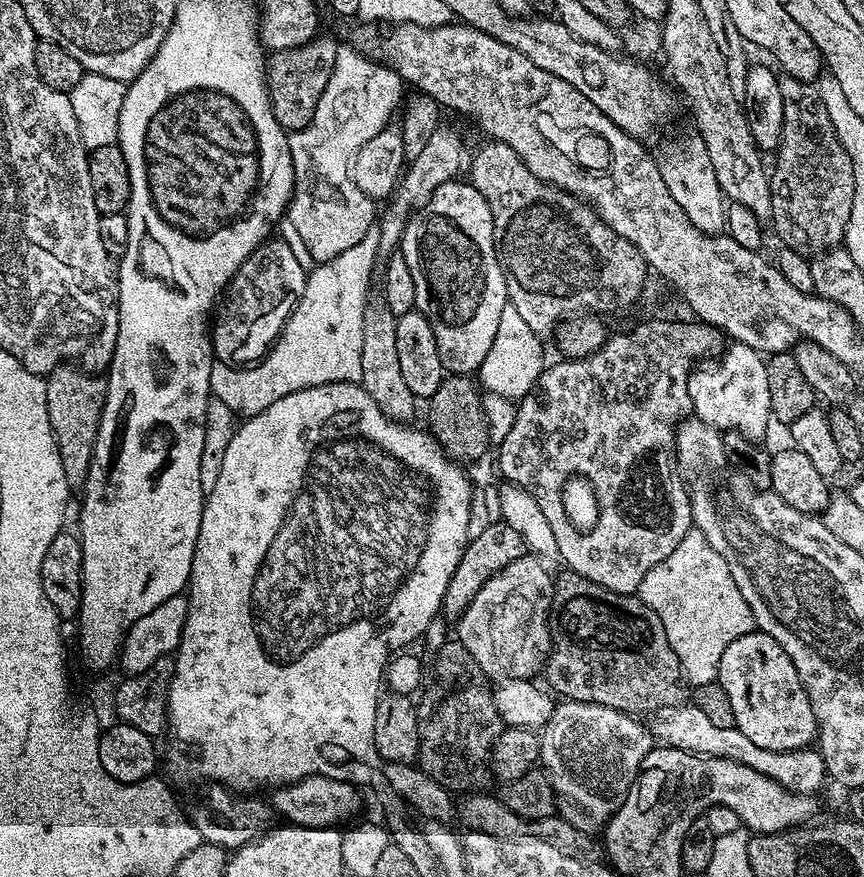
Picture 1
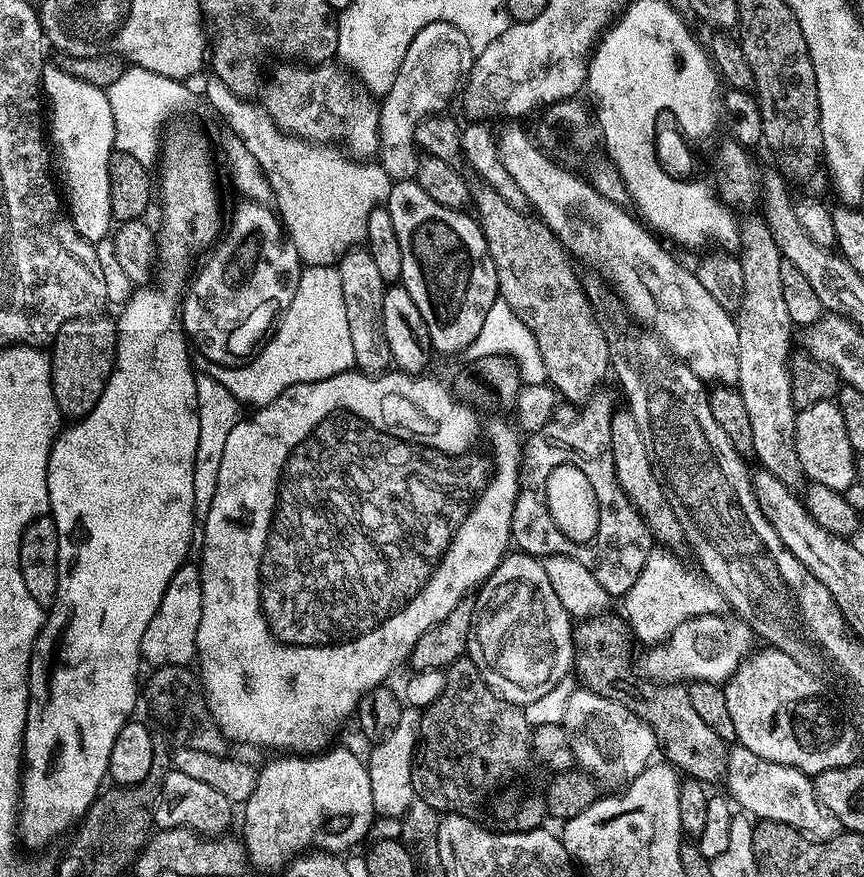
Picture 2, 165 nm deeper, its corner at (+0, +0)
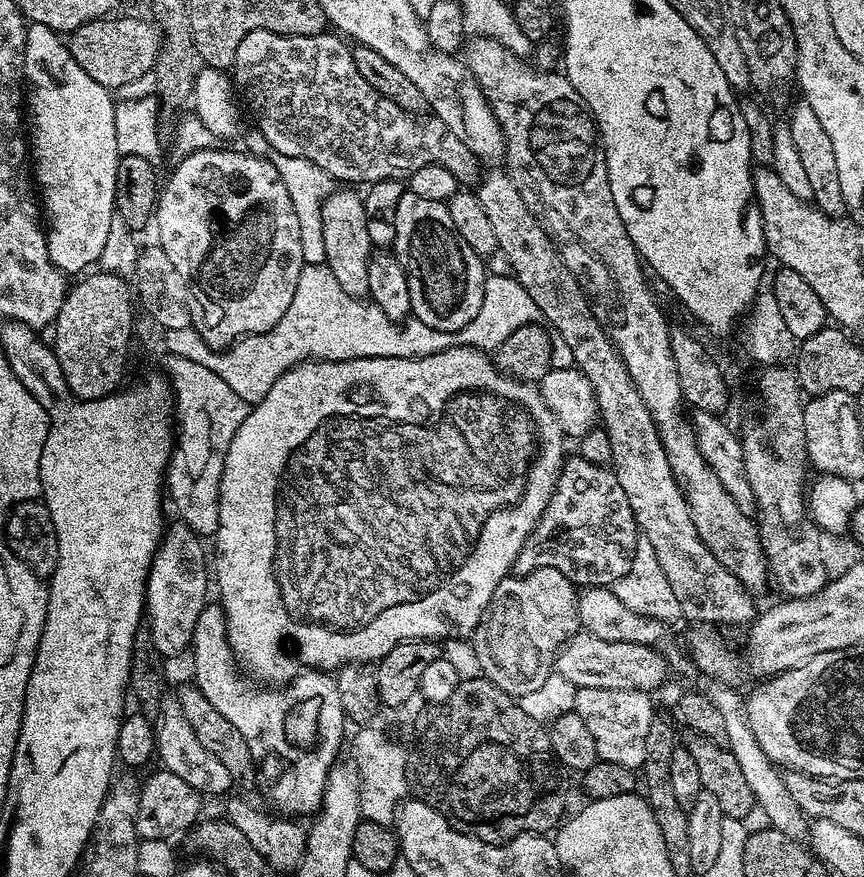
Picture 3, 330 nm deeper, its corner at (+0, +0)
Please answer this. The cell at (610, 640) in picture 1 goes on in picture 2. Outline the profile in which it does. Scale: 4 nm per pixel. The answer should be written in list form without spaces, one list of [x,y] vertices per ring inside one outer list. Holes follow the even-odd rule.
[[[608,615],[589,616],[573,627],[575,679],[587,691],[617,700],[626,710],[642,718],[642,722],[654,730],[662,756],[664,752],[663,759],[685,777],[705,782],[723,781],[728,768],[729,745],[718,738],[718,734],[702,722],[702,714],[697,714],[694,706],[690,706],[690,694],[683,683],[657,682],[647,675],[639,676],[632,669],[633,632],[623,615]]]

